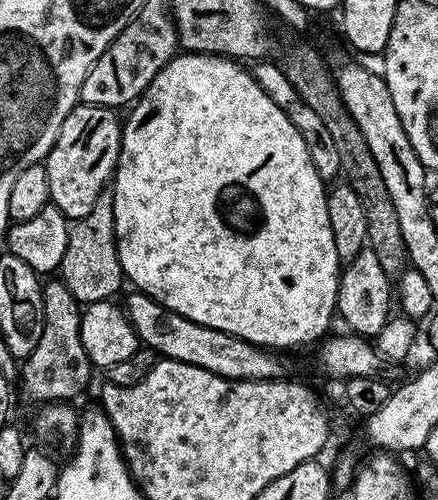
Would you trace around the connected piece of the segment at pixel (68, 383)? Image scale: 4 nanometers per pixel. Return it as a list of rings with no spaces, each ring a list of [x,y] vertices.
[[[60,278],[44,285],[41,296],[45,299],[45,321],[43,322],[43,334],[35,350],[24,357],[19,368],[19,381],[37,399],[37,402],[69,402],[77,396],[89,384],[89,372],[91,365],[87,354],[83,350],[81,341],[81,313],[71,290]]]

